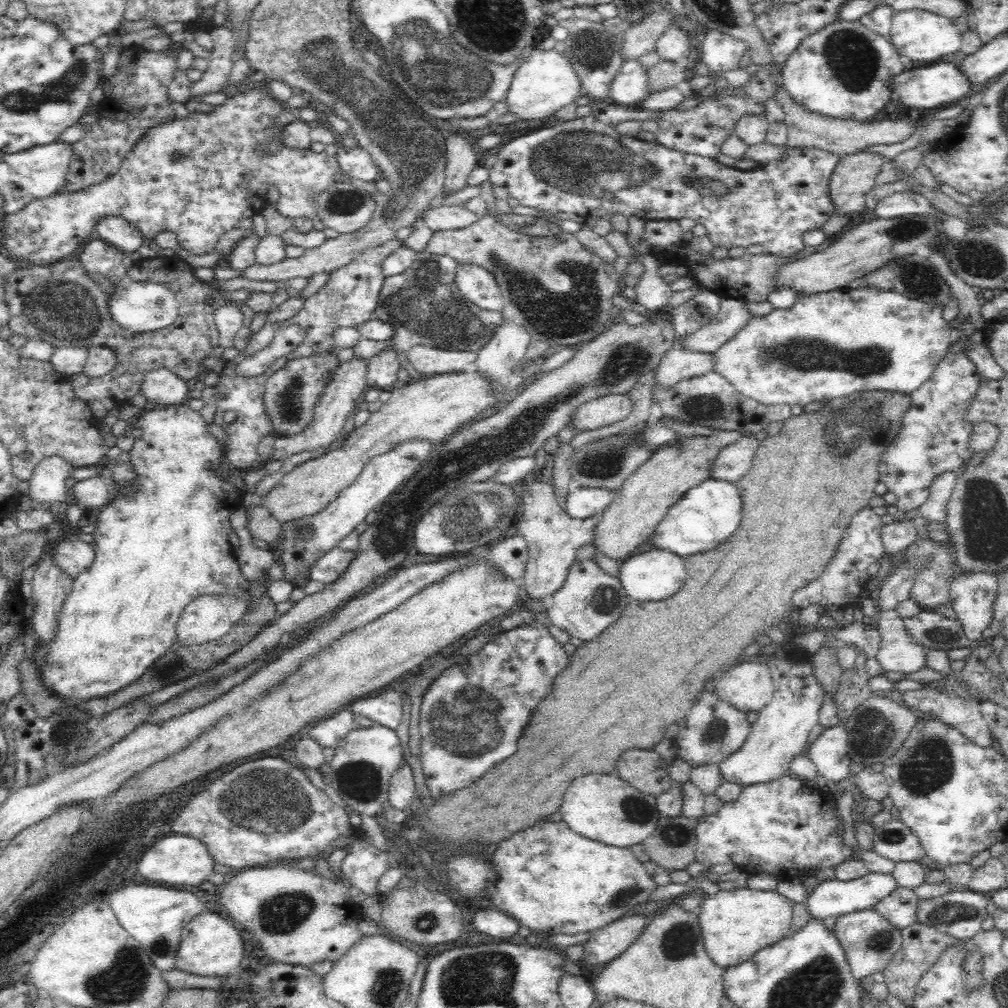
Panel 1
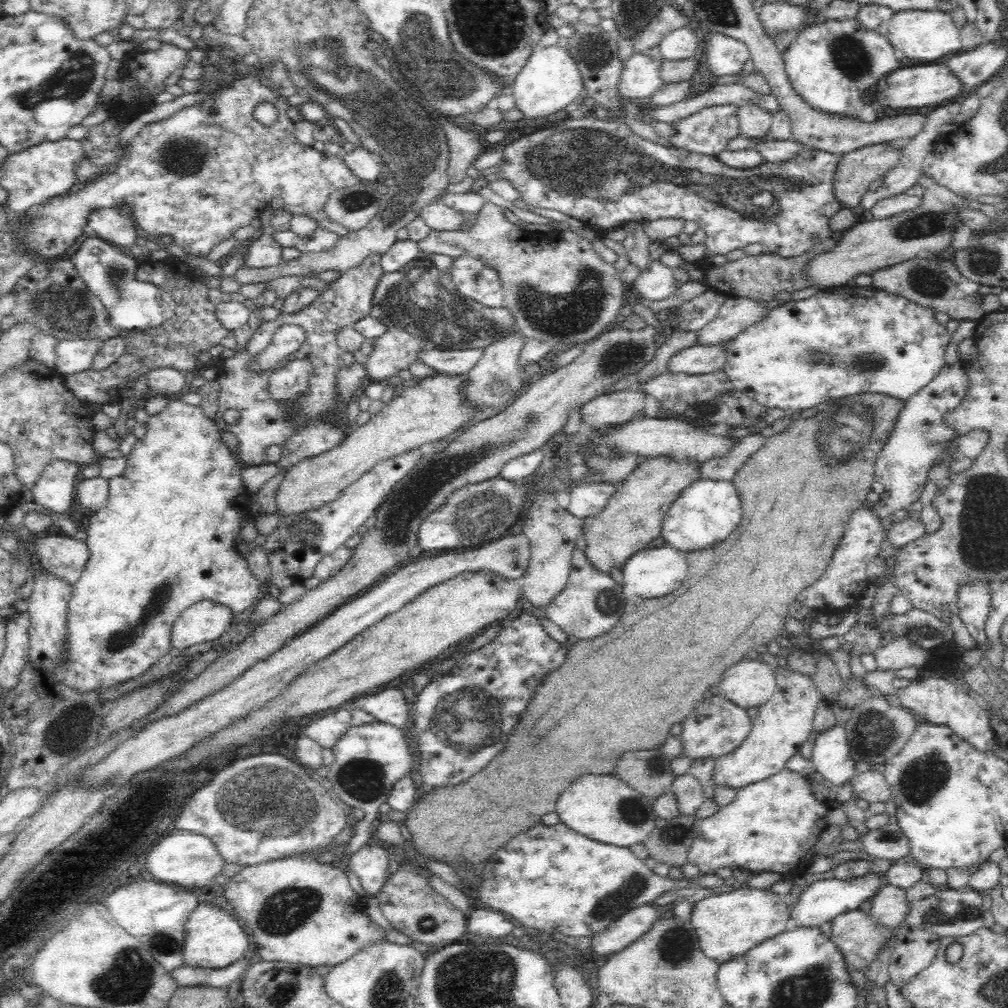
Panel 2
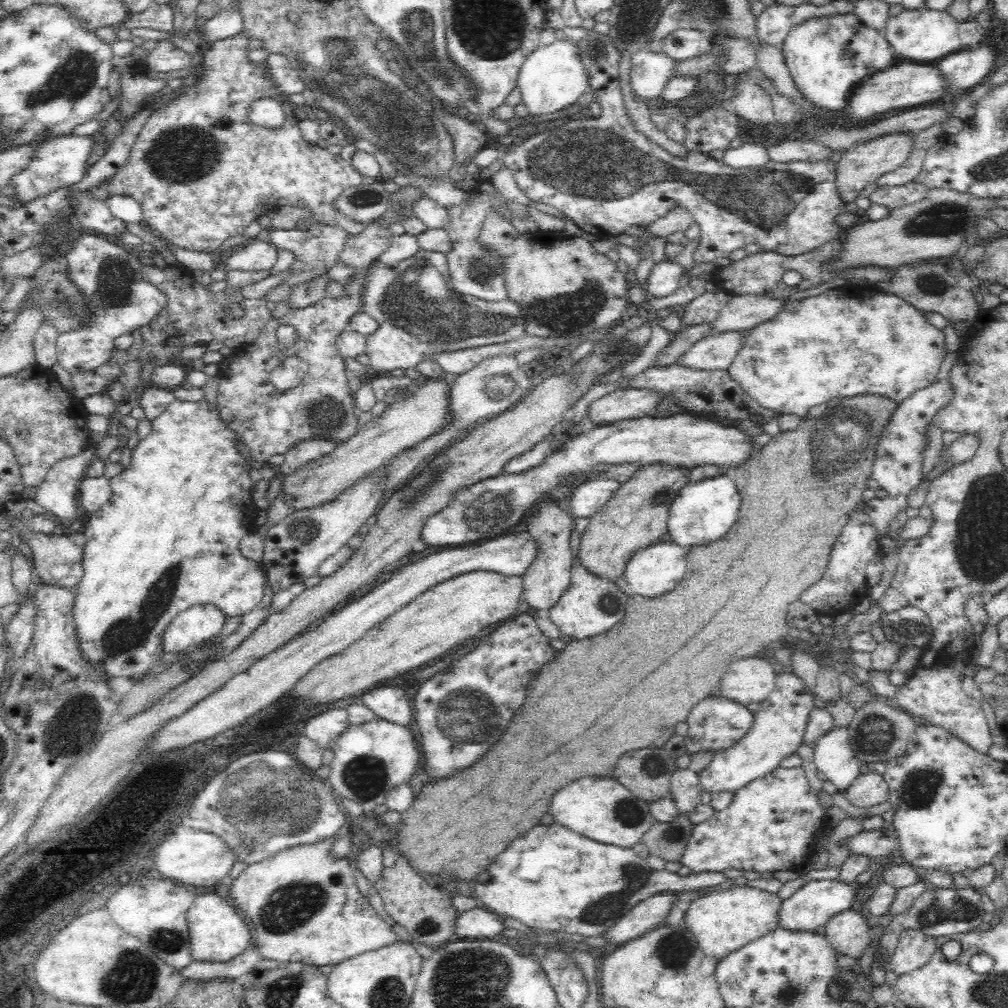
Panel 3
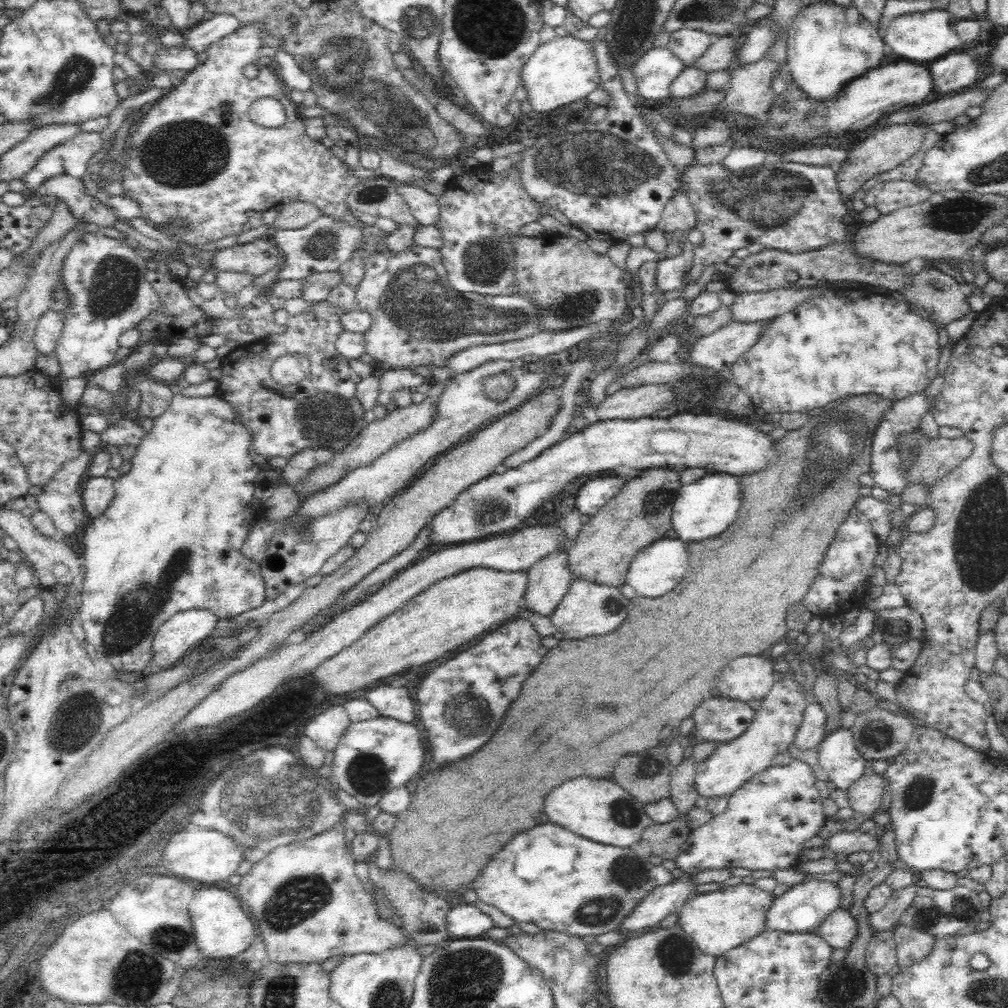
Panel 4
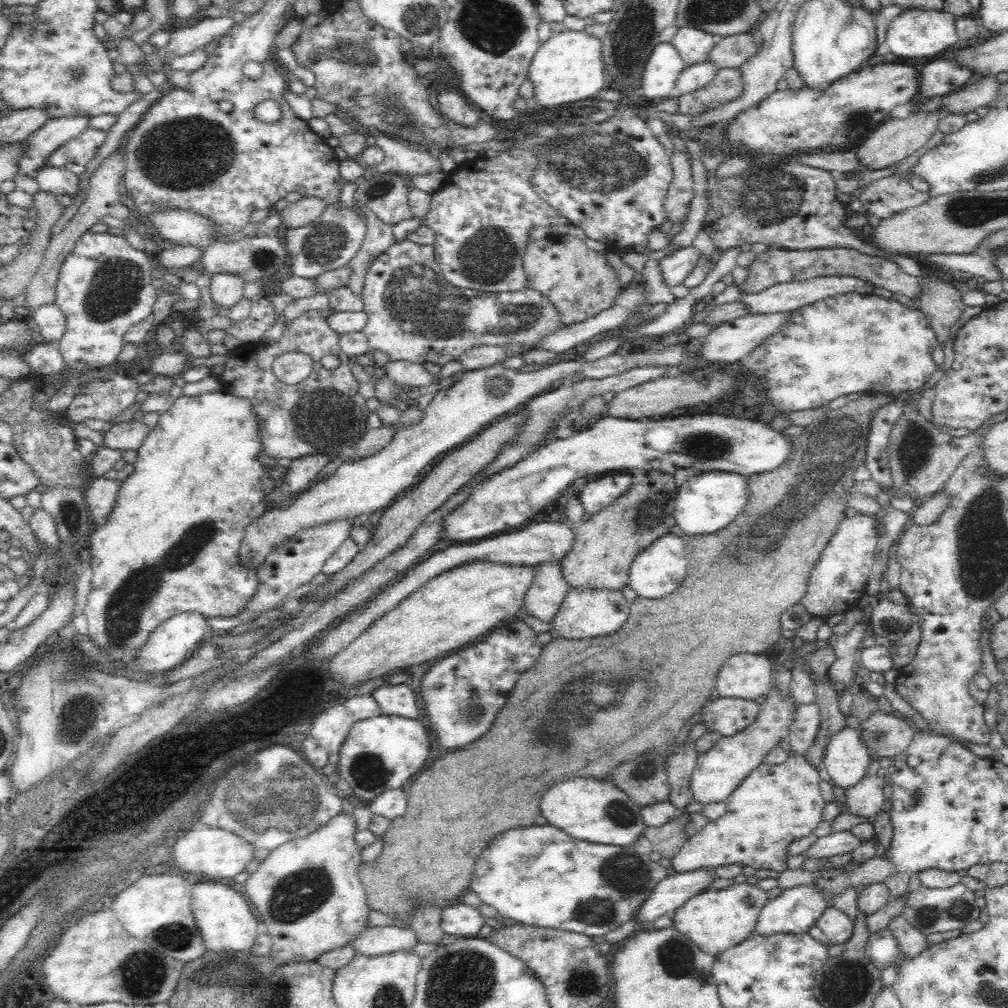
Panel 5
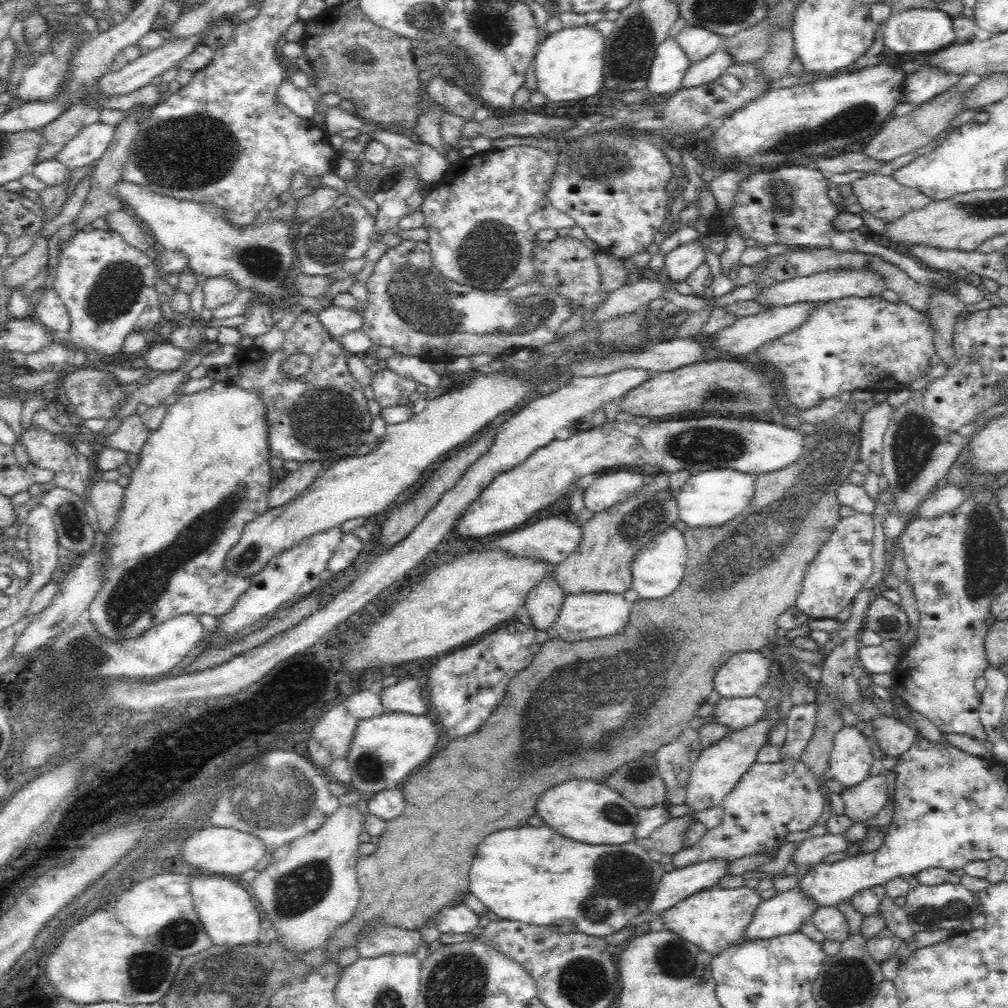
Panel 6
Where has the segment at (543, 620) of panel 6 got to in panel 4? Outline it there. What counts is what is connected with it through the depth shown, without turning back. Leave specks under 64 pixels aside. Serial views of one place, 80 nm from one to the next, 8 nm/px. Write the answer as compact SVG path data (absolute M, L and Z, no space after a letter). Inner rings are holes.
M566 549L550 554L528 570L524 607L540 616L550 617L567 594L572 580Z

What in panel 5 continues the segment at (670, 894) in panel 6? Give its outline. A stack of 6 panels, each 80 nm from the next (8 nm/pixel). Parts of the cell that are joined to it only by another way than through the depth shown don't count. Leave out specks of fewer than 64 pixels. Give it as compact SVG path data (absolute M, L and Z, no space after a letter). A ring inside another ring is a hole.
M702 866L688 872L676 871L666 875L649 893L648 898L637 909L635 918L649 926L663 914L673 912L688 898L707 889L717 878L715 868Z

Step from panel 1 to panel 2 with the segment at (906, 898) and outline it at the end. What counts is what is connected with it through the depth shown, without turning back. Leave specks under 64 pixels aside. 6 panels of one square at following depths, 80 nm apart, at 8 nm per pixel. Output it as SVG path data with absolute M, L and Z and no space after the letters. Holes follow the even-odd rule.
M887 883L871 898L870 914L892 929L898 927L898 922L908 908L904 889Z

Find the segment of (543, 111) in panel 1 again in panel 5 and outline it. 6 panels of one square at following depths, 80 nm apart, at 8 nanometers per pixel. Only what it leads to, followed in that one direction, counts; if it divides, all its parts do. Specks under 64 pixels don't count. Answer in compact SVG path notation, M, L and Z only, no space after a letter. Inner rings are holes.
M566 28L561 32L553 32L547 41L541 43L529 66L530 80L534 83L538 105L550 108L564 102L585 100L595 97L608 87L601 59L601 44L600 38L590 36L585 29Z

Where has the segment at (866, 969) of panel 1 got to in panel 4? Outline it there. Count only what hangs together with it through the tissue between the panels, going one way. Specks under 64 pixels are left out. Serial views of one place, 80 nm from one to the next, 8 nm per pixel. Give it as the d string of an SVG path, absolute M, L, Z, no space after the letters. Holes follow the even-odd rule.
M838 908L825 916L824 920L820 922L818 930L821 937L832 948L846 949L856 938L858 925L850 911Z

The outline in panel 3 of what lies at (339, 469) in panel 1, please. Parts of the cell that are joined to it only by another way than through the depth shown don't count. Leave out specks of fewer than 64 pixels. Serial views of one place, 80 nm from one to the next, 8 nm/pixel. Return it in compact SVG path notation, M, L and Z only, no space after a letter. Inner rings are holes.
M448 377L424 382L415 393L386 405L379 417L373 416L370 422L360 426L354 436L338 444L330 454L301 466L294 474L282 476L281 486L288 504L295 510L302 510L323 505L328 500L334 501L344 488L352 486L352 482L356 482L364 474L386 464L402 450L436 434L448 422L448 388Z

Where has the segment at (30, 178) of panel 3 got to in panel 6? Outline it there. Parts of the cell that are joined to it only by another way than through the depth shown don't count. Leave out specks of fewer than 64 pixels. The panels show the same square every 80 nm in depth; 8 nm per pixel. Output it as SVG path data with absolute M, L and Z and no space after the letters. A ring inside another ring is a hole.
M94 122L86 126L75 138L56 154L56 160L68 169L76 169L96 163L108 149L116 127L104 122Z

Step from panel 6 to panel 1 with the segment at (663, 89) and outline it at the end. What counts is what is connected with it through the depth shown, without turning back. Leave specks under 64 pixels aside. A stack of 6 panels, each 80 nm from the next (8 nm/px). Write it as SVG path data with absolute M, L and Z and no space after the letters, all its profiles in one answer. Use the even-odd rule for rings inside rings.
M625 58L612 81L609 102L624 107L635 107L635 102L644 101L650 94L647 70L638 58Z

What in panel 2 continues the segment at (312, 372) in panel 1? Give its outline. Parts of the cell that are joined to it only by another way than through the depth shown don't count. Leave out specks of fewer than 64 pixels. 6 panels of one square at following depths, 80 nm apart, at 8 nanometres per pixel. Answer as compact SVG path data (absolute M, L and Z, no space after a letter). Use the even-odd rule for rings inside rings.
M292 359L269 377L269 391L279 402L292 403L306 388L312 363L306 359Z

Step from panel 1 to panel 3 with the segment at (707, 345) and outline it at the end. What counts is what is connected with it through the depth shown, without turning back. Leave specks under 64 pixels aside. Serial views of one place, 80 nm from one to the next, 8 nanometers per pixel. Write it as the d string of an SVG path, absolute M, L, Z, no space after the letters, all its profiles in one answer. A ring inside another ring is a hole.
M762 294L733 295L713 320L715 332L726 330L748 330L775 317L790 301L788 296L770 298Z

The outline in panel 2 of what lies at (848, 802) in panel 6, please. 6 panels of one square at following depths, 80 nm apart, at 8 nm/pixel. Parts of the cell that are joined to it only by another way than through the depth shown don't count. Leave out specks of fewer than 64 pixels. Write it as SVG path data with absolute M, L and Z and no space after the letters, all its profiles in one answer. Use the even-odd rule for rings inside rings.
M868 769L863 773L856 773L851 778L852 796L854 800L864 800L868 804L887 802L891 799L891 788L885 776L879 771Z

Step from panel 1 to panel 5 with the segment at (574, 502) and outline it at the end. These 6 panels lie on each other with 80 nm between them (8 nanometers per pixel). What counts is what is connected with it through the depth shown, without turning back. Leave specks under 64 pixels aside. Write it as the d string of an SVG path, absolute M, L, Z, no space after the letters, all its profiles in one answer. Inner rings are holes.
M612 474L612 476L602 476L600 480L590 481L579 494L585 512L594 514L606 508L612 501L622 496L632 483L630 474Z

